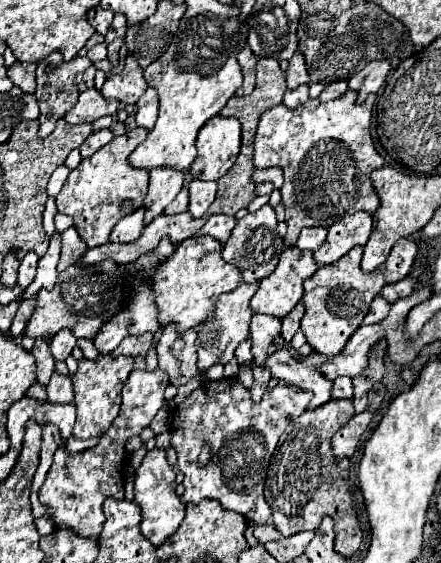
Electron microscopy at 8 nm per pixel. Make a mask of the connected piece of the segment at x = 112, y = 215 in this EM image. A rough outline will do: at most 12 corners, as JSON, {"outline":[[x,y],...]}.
{"outline":[[143,127],[71,171],[57,195],[87,247],[143,207],[149,173],[127,157]]}

